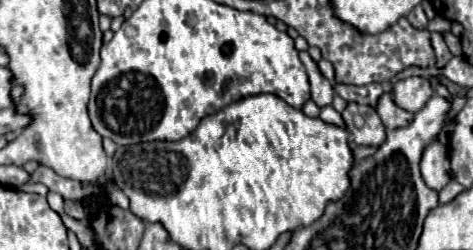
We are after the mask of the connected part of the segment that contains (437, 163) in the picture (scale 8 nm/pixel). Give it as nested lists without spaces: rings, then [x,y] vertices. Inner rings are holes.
[[[431,141],[421,157],[421,175],[425,183],[439,191],[451,181],[451,171],[449,171],[449,151],[443,147],[439,141]]]

